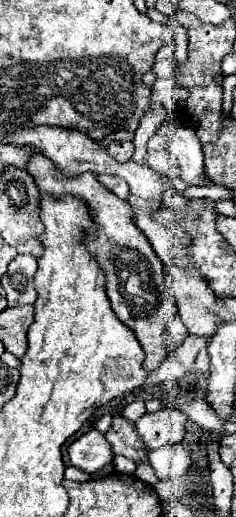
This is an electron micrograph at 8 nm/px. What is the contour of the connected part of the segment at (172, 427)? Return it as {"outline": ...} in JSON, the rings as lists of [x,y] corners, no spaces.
{"outline":[[[167,407],[157,413],[147,413],[135,423],[135,431],[141,437],[147,451],[153,451],[157,447],[179,443],[185,433],[185,421],[187,417],[175,409]]]}

